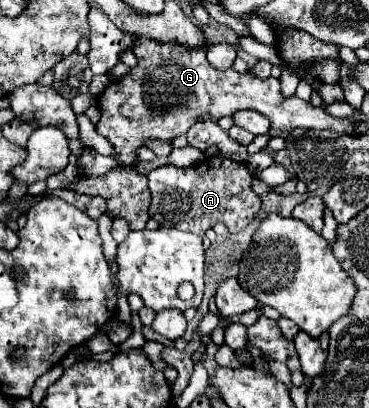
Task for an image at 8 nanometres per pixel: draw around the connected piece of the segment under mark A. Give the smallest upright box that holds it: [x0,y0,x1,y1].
[147,155,261,237]

